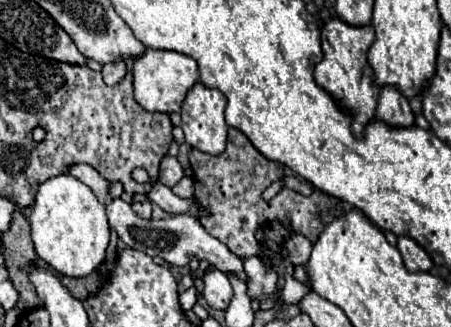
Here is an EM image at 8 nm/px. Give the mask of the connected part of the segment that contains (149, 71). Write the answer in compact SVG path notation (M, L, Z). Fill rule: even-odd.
M149 48L141 58L133 62L133 78L135 78L135 100L147 112L179 112L183 106L183 98L187 98L187 90L199 82L199 66L193 58L171 52L171 50L153 50Z

